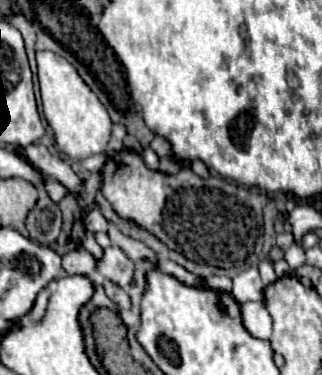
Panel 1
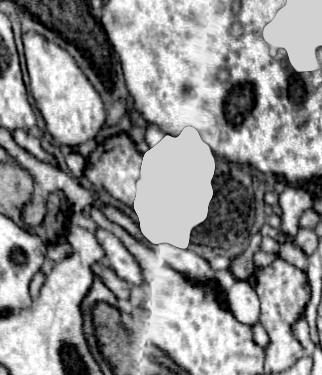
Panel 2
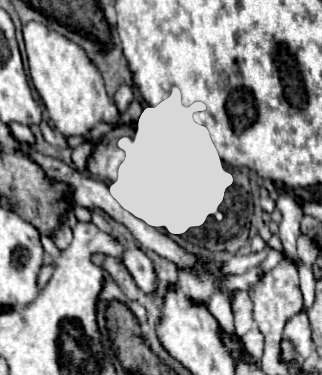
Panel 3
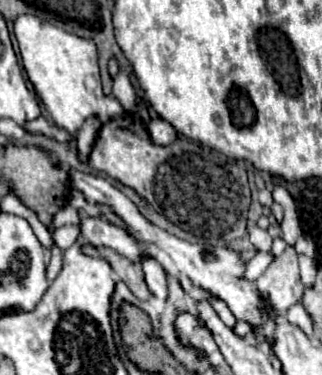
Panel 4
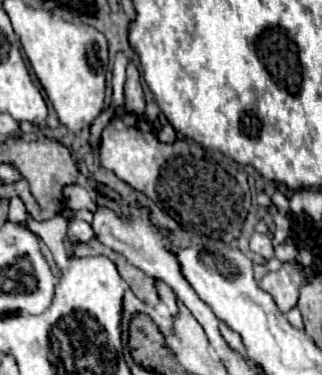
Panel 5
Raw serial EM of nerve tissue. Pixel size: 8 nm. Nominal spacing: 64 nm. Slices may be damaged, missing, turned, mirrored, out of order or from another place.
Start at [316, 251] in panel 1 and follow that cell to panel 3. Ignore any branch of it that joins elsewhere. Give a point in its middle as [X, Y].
[308, 252]

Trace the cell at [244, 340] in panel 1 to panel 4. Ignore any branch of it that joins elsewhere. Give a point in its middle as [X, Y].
[192, 330]

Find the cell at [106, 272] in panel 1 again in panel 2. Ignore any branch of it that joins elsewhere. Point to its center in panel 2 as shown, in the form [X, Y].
[125, 265]

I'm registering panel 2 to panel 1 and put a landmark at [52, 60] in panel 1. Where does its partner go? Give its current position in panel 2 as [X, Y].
[41, 49]

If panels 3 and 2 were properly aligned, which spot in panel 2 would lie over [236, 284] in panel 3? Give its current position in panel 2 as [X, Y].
[237, 279]

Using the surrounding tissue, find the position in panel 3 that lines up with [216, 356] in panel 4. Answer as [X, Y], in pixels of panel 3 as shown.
[213, 361]

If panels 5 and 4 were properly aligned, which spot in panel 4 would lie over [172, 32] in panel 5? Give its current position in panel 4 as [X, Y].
[166, 28]

